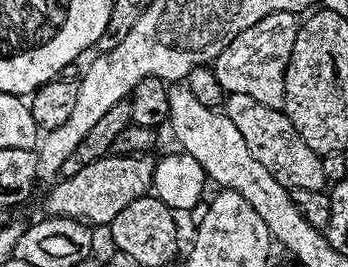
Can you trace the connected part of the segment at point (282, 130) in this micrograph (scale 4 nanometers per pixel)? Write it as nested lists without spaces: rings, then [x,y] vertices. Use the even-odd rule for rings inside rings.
[[[228,94],[223,111],[231,122],[235,122],[235,130],[243,134],[243,142],[247,142],[251,158],[260,162],[267,169],[267,174],[275,178],[275,182],[290,190],[302,188],[319,192],[326,187],[322,157],[303,142],[297,128],[291,126],[282,109],[263,106],[263,102],[255,102],[255,98],[247,94]]]

